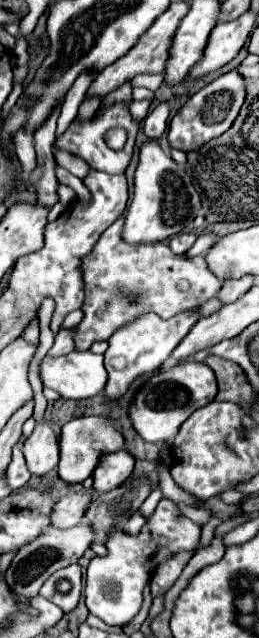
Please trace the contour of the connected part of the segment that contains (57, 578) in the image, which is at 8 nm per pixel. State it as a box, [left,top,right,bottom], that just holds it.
[40,563,82,613]

